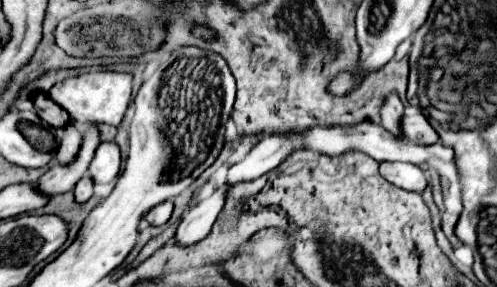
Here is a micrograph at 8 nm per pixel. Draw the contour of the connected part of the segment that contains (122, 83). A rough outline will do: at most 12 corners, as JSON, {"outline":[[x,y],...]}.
{"outline":[[92,71],[48,95],[78,123],[118,125],[132,75]]}

